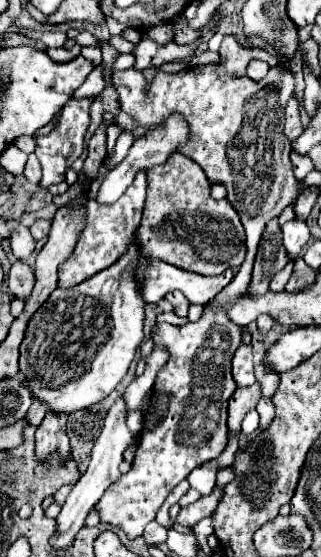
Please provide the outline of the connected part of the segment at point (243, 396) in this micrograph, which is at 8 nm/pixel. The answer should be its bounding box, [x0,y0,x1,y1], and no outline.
[228,383,262,433]

